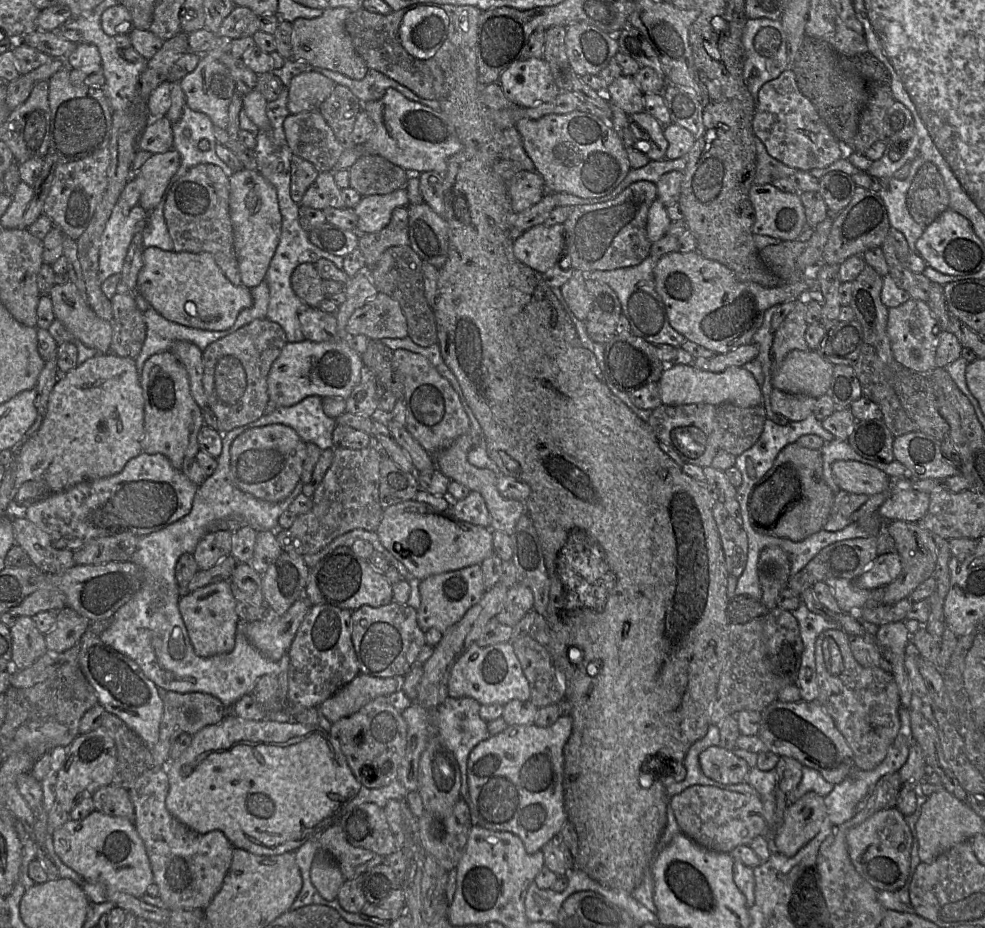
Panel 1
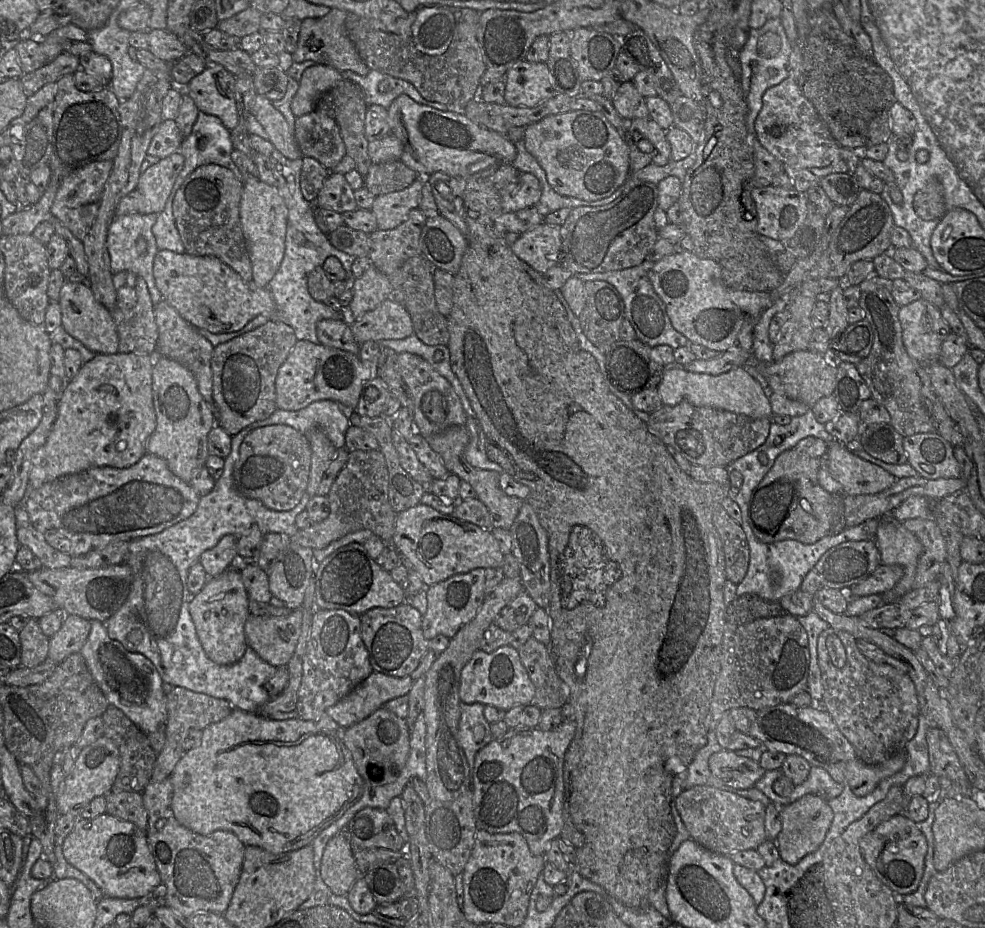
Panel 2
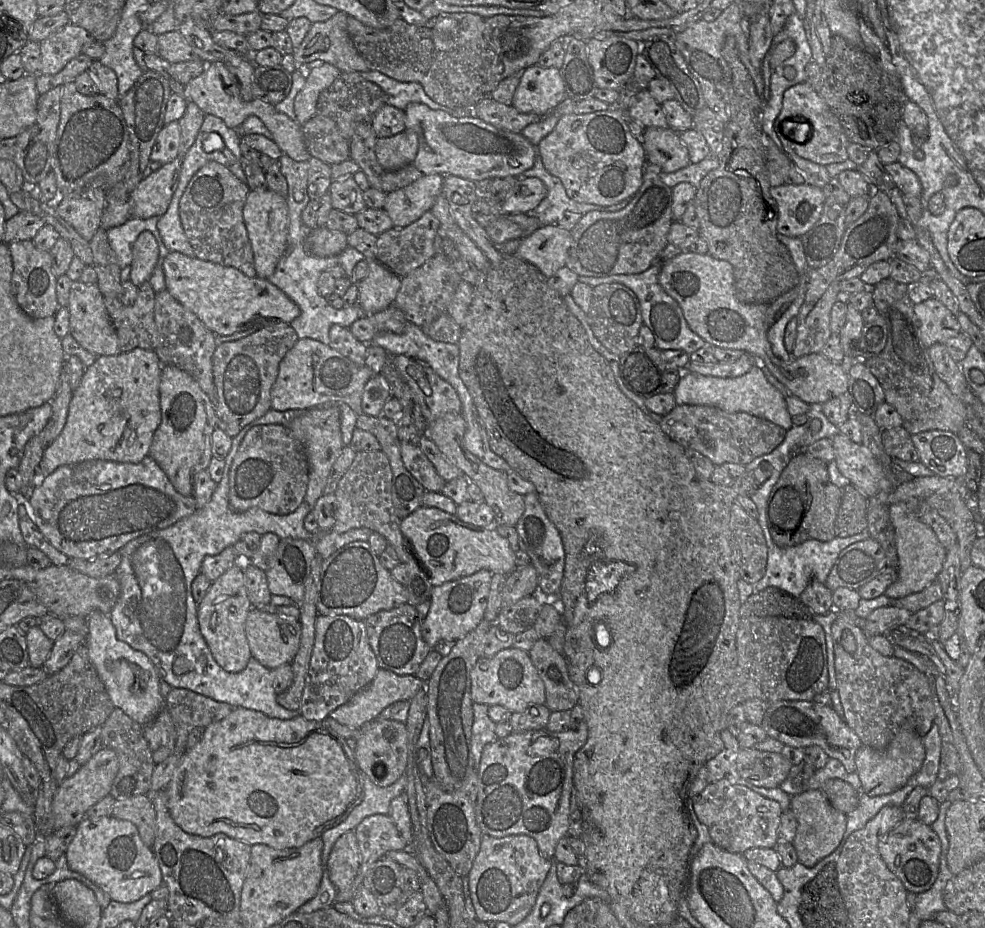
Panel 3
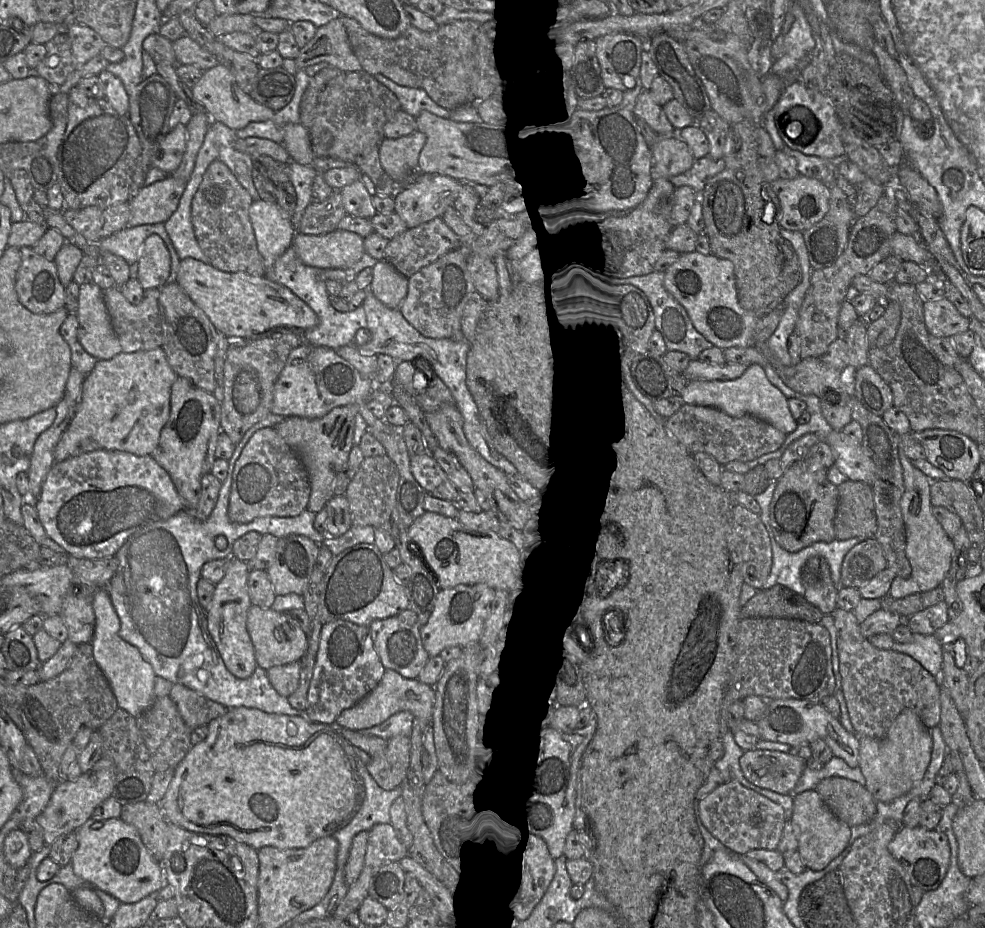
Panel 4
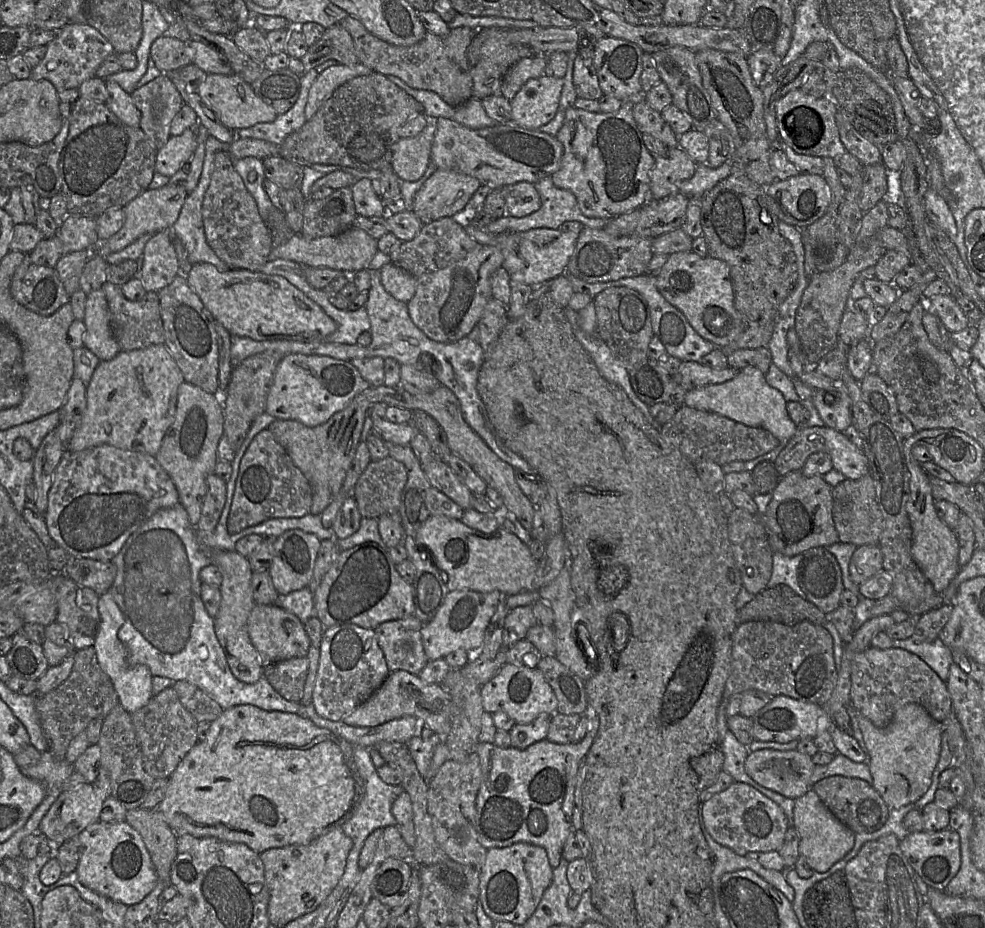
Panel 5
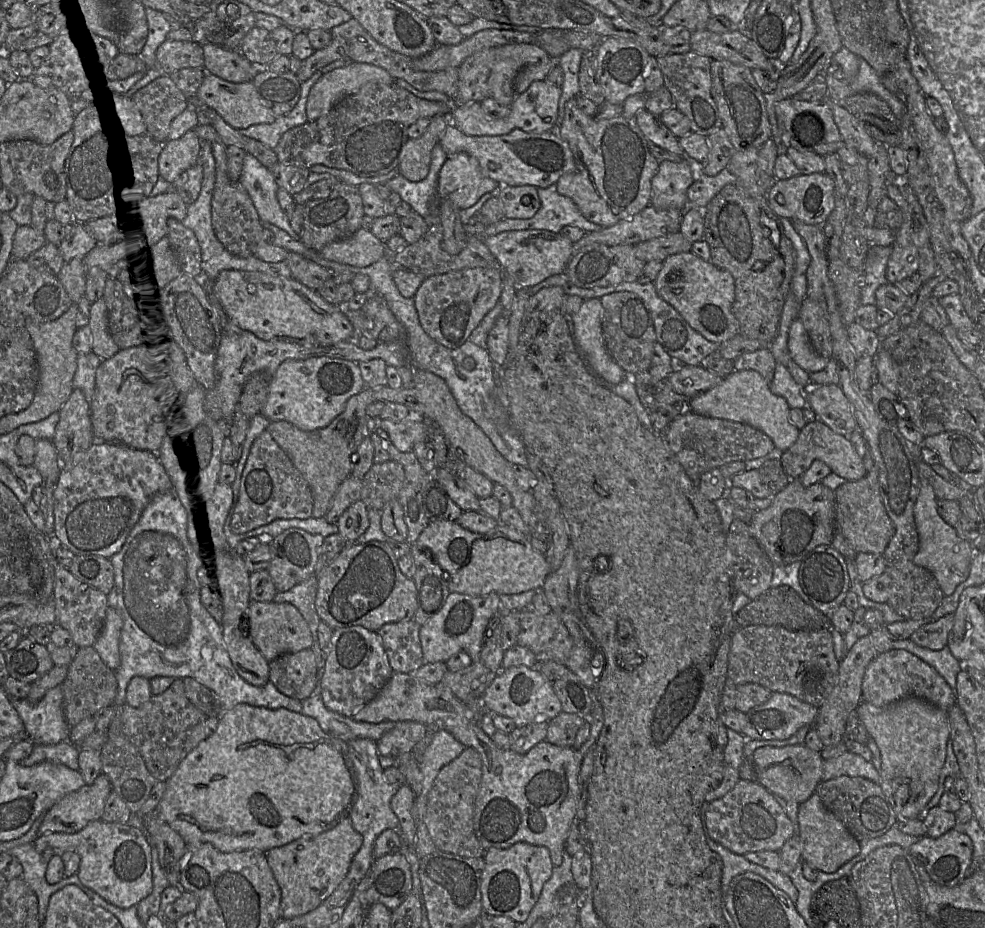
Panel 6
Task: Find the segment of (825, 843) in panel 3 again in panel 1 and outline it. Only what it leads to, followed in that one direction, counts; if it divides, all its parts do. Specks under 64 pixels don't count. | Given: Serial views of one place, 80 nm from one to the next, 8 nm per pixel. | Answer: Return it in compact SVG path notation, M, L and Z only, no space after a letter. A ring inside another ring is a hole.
M808 792L797 802L788 805L782 822L776 827L775 834L773 835L775 851L787 857L794 856L817 835L826 815L827 809L824 797L815 792Z

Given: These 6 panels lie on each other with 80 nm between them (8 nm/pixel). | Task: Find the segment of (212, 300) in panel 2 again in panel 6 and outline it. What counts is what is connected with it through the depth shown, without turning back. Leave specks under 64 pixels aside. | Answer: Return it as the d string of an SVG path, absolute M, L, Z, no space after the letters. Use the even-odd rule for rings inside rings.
M224 270L205 286L207 294L211 292L217 298L231 322L264 341L284 340L304 347L319 347L331 346L352 338L353 326L341 308L342 305L328 303L317 291L304 286L292 277L272 276L263 272Z

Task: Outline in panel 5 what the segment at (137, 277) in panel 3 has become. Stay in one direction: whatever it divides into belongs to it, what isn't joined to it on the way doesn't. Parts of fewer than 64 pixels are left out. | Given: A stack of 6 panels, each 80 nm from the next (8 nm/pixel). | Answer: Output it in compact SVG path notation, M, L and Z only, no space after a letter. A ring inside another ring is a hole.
M166 231L154 234L145 244L141 270L146 292L159 292L179 275L175 249Z

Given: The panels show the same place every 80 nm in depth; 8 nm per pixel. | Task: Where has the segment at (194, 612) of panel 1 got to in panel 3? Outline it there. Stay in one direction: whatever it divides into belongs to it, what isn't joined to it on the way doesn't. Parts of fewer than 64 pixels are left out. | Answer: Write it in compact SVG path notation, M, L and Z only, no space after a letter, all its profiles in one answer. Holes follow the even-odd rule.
M237 565L213 581L205 597L197 604L200 632L215 661L227 672L241 672L252 657L245 634L245 622L252 608L244 583L244 570Z

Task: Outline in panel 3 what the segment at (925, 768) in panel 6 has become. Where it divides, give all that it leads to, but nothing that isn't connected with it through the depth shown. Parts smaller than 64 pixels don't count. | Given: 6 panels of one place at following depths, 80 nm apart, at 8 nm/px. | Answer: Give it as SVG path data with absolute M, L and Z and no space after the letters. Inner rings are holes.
M904 724L883 750L877 750L862 744L855 755L855 771L862 784L860 792L868 796L879 796L902 788L920 770L924 758L925 749L922 737L916 733L911 724Z

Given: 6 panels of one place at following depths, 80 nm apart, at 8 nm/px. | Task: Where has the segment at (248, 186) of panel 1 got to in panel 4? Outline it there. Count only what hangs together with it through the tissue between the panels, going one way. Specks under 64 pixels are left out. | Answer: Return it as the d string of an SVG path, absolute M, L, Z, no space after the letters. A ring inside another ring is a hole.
M254 200L249 216L266 272L291 246L296 230L288 215L276 202Z

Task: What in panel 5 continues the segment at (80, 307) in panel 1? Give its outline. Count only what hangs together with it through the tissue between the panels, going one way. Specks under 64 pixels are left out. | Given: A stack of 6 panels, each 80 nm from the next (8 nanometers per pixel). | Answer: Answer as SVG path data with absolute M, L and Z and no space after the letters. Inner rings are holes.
M102 289L86 295L83 323L86 327L83 335L84 347L100 361L110 361L121 352L110 328L108 304Z

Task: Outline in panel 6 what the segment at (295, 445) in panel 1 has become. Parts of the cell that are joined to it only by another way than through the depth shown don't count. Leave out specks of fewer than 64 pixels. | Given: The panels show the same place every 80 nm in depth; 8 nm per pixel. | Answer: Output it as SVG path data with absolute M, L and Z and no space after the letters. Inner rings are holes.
M264 430L250 448L241 476L238 500L230 520L231 531L242 534L278 519L307 519L312 517L312 509L310 486L286 453Z

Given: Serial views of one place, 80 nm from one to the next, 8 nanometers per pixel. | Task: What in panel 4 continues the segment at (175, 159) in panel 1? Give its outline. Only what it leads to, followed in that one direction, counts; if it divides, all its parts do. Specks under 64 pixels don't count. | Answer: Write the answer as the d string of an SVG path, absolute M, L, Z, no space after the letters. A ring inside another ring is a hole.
M168 174L163 180L143 186L129 201L130 217L126 227L164 224L177 209L186 184Z

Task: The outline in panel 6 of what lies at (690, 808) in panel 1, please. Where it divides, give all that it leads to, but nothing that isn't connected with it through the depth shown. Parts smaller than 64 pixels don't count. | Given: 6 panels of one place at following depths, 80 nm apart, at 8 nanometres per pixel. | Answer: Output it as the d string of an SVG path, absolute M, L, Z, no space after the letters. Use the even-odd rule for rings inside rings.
M740 779L722 798L708 803L705 826L709 836L738 855L758 851L777 851L794 833L793 824L776 797L758 782Z

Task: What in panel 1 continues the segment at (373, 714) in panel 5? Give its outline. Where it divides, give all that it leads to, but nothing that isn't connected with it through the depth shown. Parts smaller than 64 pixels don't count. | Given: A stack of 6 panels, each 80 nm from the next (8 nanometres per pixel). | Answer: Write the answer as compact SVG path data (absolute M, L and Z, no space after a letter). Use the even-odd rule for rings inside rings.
M358 675L336 694L325 700L318 711L331 723L357 713L378 697L402 690L404 677L379 678Z

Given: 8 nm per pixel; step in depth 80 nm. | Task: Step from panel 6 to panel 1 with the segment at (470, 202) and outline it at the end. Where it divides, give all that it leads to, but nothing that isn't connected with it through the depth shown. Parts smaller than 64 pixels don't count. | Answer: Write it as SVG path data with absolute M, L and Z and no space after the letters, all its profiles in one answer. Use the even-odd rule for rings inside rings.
M405 188L390 194L362 197L353 208L358 216L356 231L358 234L369 234L385 228L397 207L407 207L410 204Z

